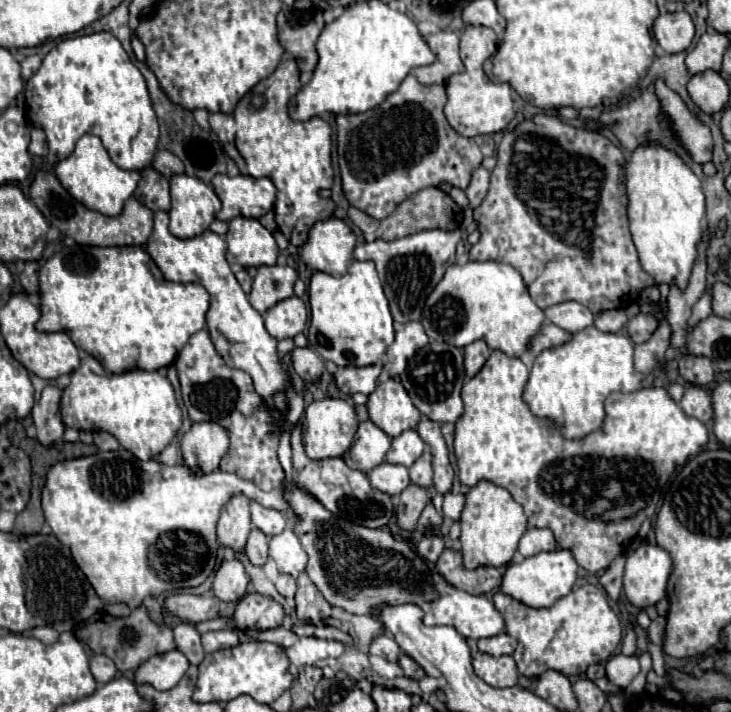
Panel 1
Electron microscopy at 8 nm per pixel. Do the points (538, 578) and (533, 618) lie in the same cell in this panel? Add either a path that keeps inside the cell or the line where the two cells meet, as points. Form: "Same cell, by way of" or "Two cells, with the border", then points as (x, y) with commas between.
Two cells, with the border (509, 595), (518, 601), (522, 601), (524, 605), (536, 609), (551, 607), (558, 599), (564, 597)

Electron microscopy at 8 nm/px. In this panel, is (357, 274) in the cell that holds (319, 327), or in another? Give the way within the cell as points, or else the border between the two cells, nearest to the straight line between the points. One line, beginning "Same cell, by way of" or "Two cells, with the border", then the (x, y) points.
Same cell, by way of (341, 320), (356, 295)

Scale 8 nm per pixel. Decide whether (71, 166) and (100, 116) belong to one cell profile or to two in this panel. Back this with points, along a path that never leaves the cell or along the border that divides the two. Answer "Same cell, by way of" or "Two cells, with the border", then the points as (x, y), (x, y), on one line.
Two cells, with the border (53, 168), (62, 159), (66, 159), (66, 157), (73, 153), (78, 139), (83, 134), (96, 134), (96, 137), (103, 141), (104, 149)

